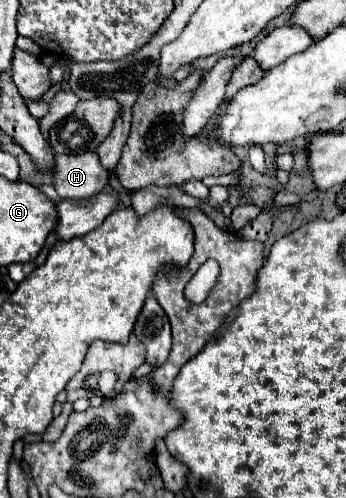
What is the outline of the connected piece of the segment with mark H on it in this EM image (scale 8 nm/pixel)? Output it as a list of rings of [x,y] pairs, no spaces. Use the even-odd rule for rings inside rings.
[[[84,152],[80,156],[56,154],[56,168],[52,172],[52,184],[60,198],[90,198],[102,192],[102,188],[108,184],[108,170],[100,164],[100,158],[96,152]]]

